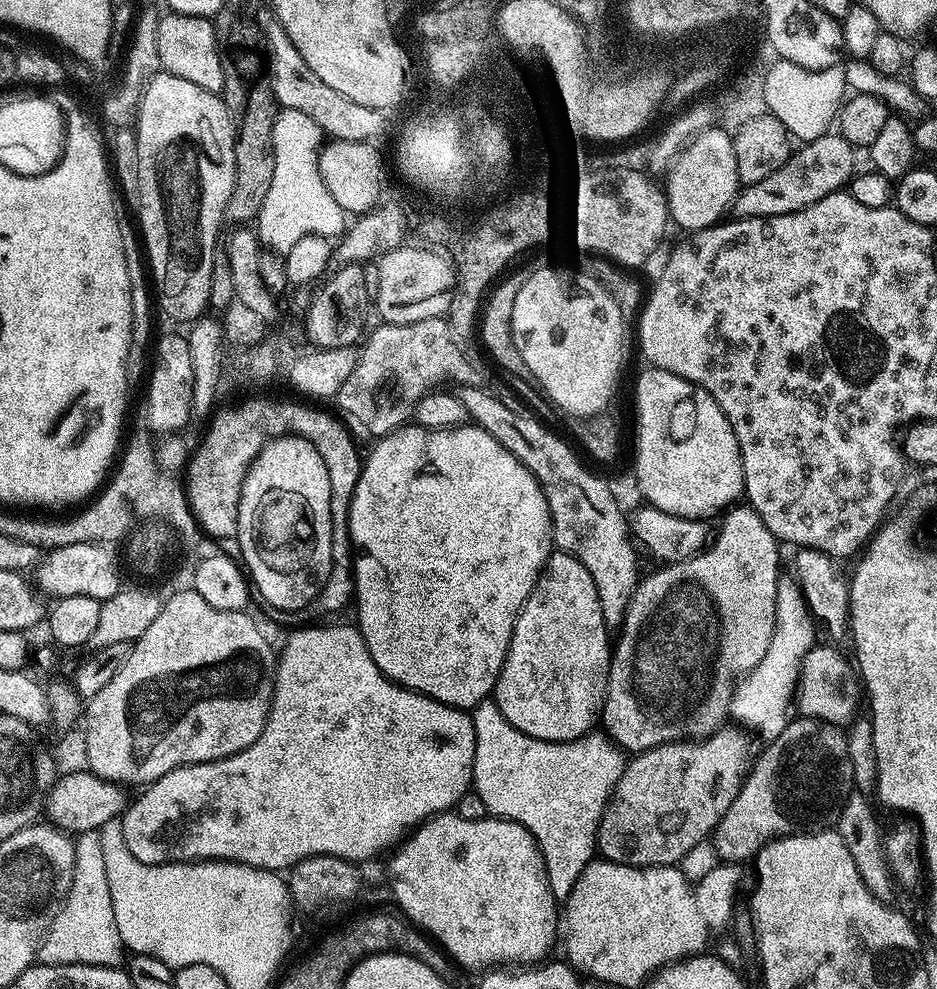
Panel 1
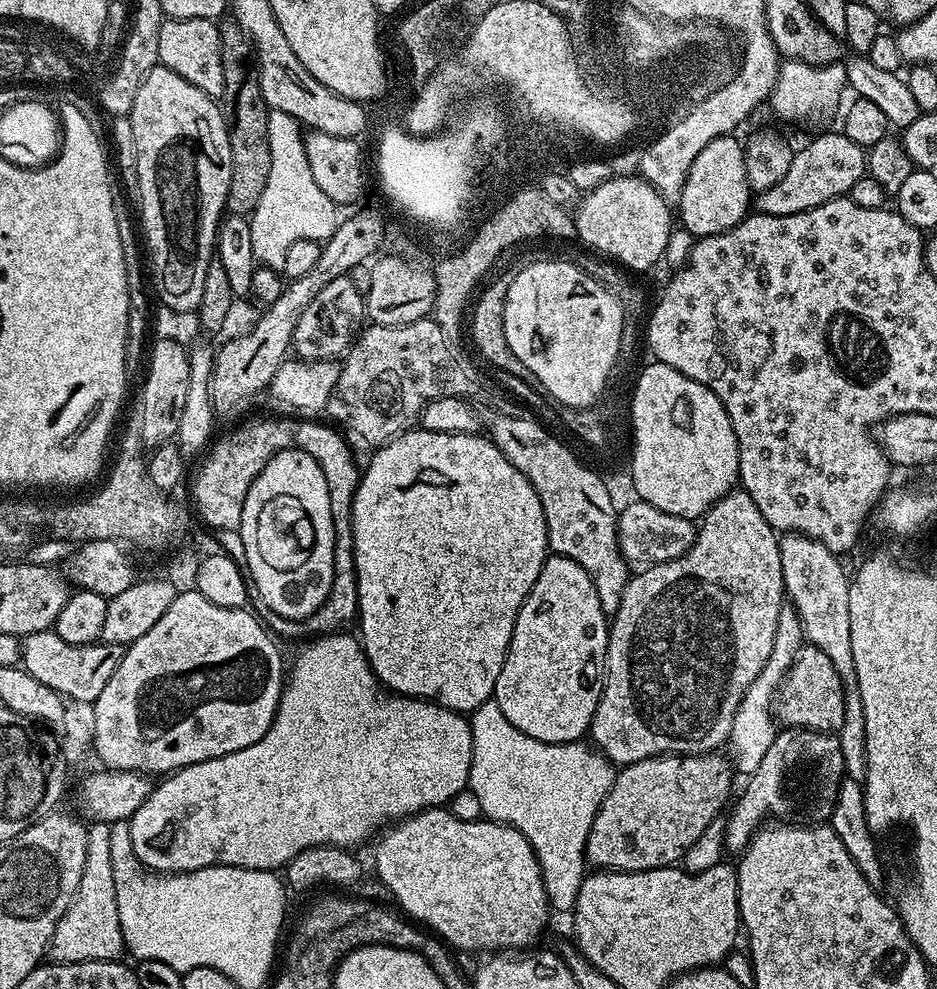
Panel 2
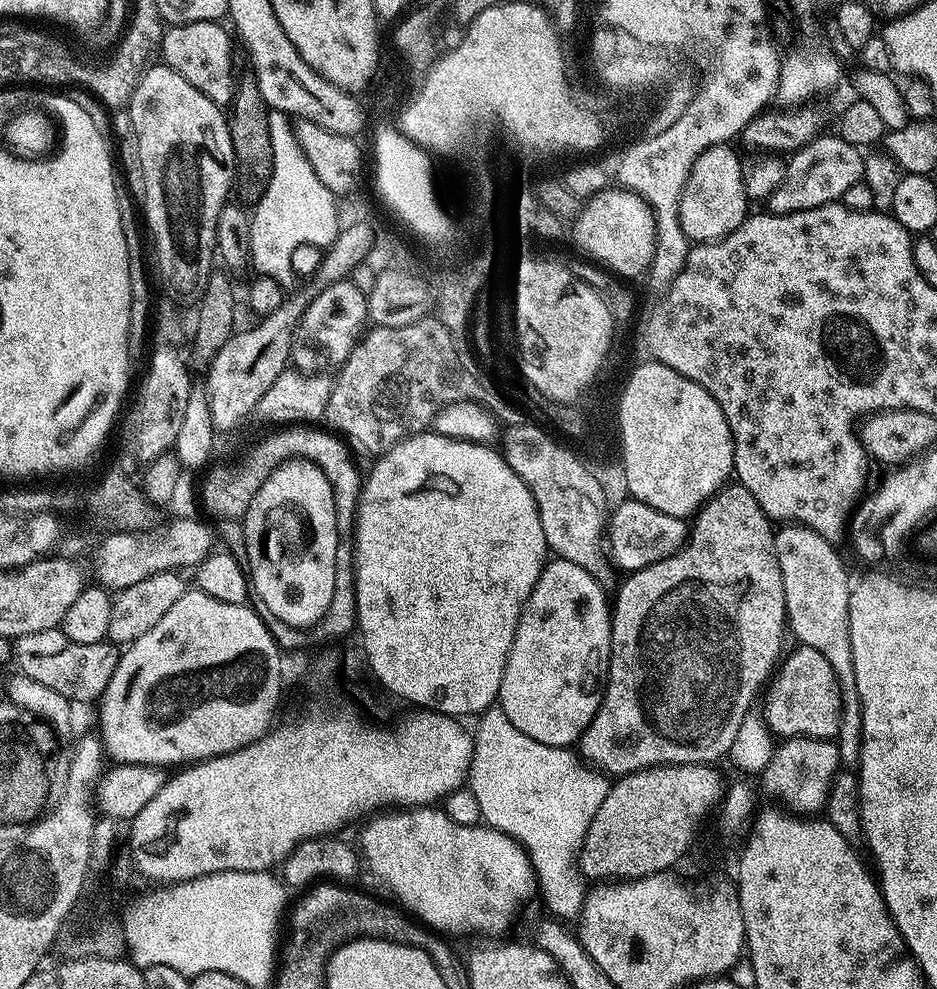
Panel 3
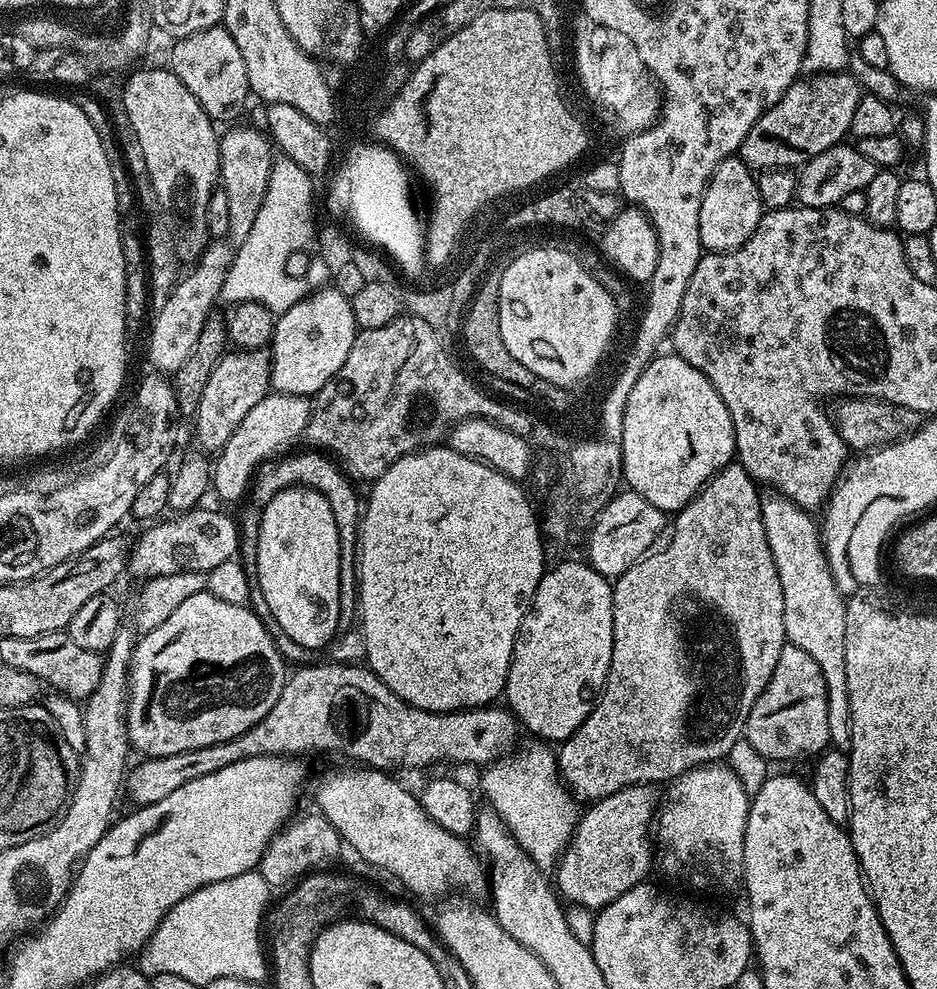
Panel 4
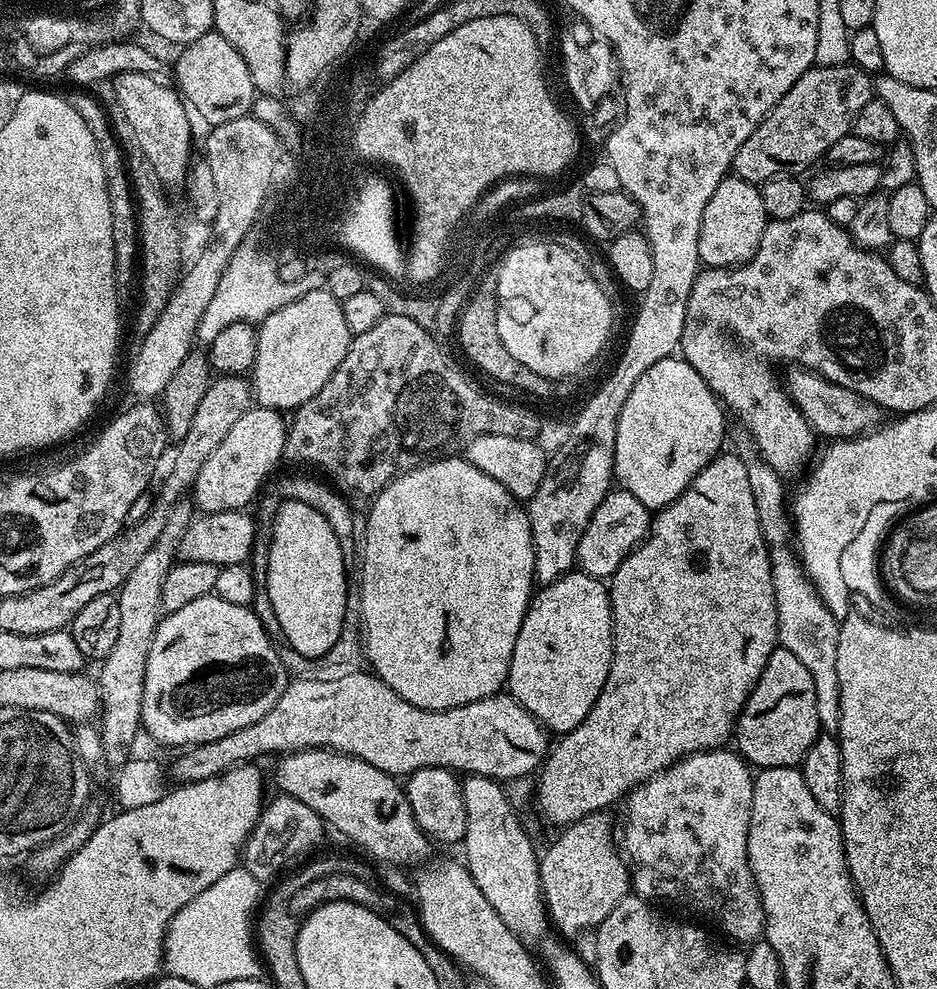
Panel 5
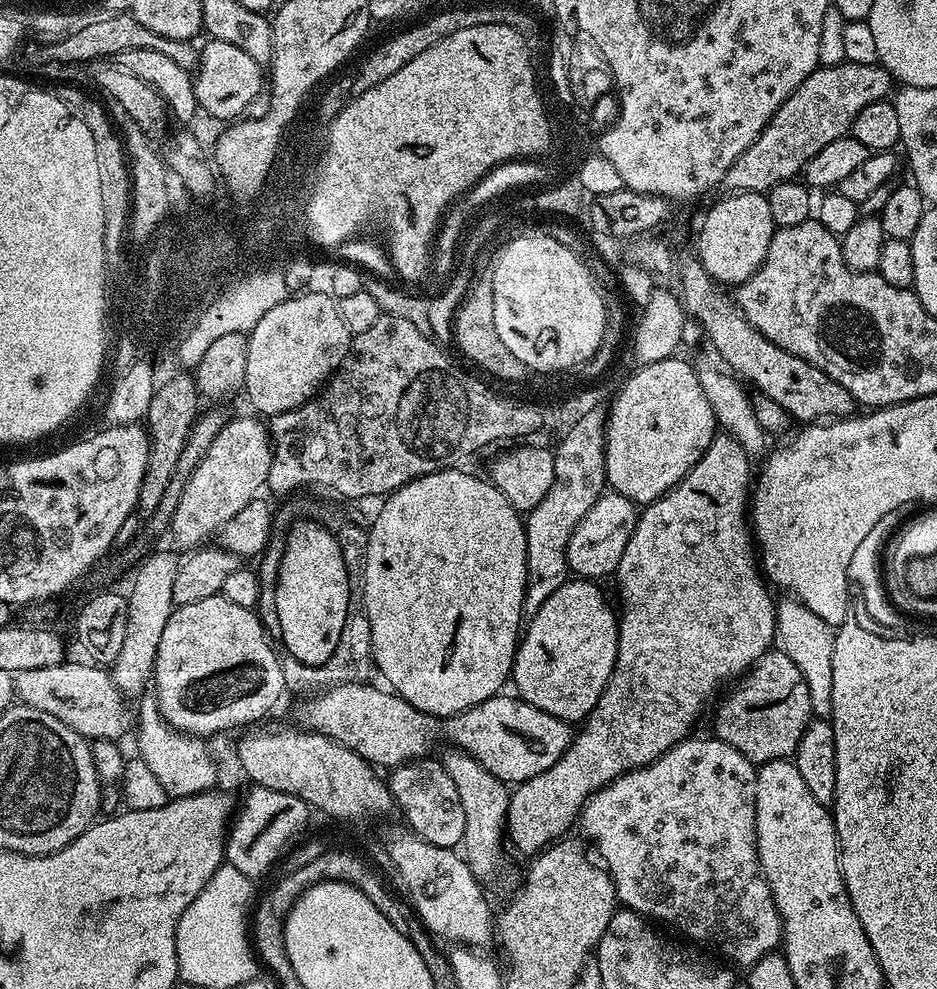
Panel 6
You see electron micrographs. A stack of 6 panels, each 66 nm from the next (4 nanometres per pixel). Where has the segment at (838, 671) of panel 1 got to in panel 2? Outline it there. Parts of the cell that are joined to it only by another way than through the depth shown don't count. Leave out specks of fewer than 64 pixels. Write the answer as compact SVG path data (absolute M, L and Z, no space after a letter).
M813 646L801 647L780 685L778 699L774 704L774 716L781 725L788 728L839 733L844 718L844 686L833 662L822 650Z

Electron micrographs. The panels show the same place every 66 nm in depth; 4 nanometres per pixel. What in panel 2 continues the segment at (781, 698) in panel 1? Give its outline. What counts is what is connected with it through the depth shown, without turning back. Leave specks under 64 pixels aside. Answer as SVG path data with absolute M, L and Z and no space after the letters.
M792 606L784 607L780 612L774 650L770 652L770 658L762 674L758 674L758 678L754 678L754 682L746 690L744 701L741 702L740 709L736 711L736 728L744 731L744 757L740 760L740 768L744 774L754 773L758 770L758 766L762 766L762 760L766 758L766 750L770 750L770 742L774 742L778 724L774 719L772 707L780 691L780 685L783 684L805 640L799 615Z

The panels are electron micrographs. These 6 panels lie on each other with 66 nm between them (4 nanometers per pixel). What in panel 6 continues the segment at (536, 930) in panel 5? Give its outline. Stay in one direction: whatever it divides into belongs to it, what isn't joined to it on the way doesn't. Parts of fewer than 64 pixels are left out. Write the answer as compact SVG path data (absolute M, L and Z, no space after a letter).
M448 750L442 756L446 774L454 778L454 786L458 790L458 798L462 801L462 810L466 810L466 830L462 841L462 855L470 866L476 879L484 882L500 868L504 860L504 844L506 848L506 817L508 815L509 785L503 780L494 778L486 766L482 766L470 754L459 750Z

